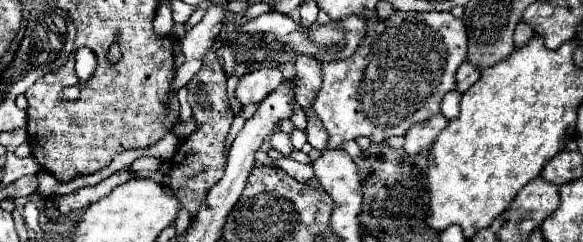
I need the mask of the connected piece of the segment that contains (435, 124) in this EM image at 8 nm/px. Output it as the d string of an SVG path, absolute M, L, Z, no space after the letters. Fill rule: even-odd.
M443 114L431 116L429 120L415 124L407 134L405 134L405 152L407 154L417 154L423 148L431 148L433 140L441 134L441 130L447 126L447 118Z

